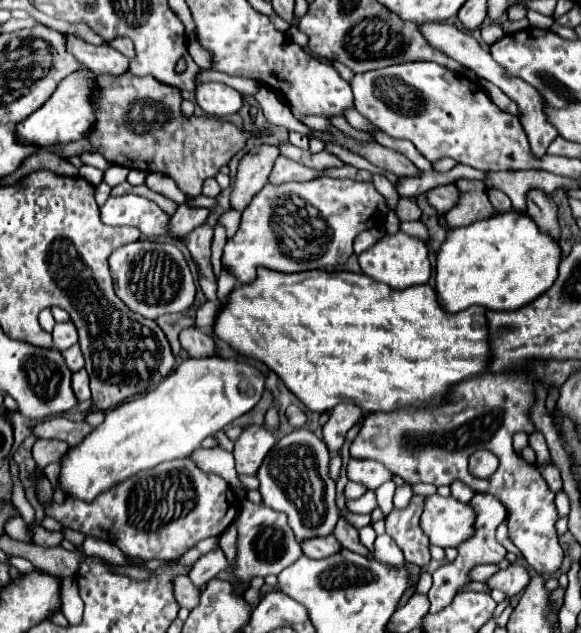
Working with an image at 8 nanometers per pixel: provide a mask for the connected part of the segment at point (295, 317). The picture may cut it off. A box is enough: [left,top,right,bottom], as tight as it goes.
[214,268,490,412]

